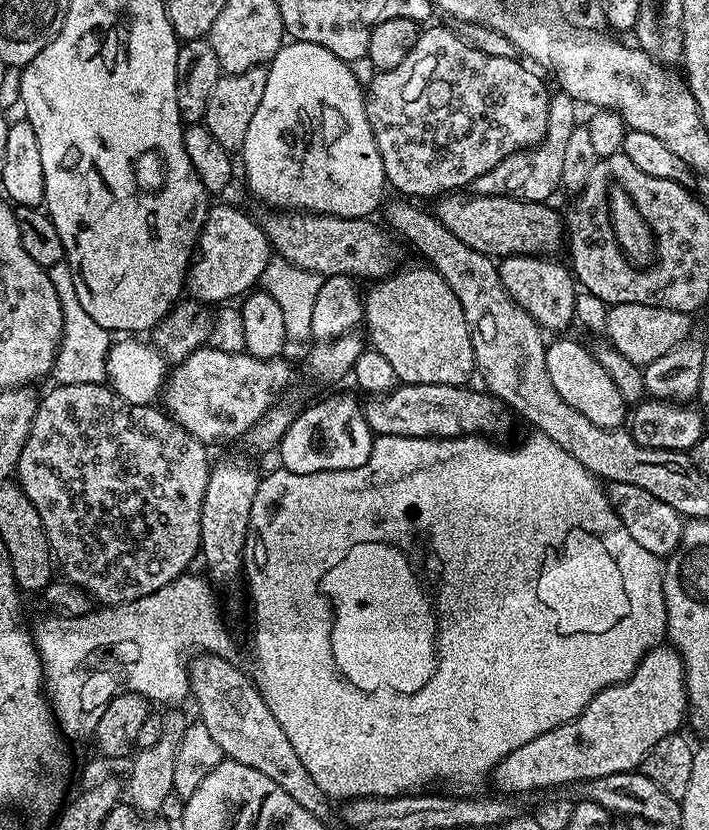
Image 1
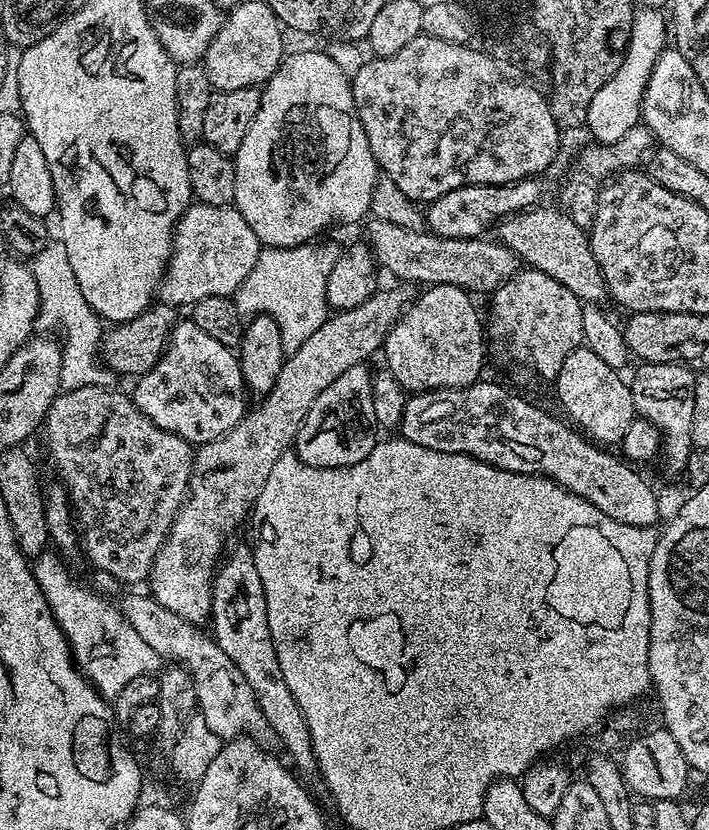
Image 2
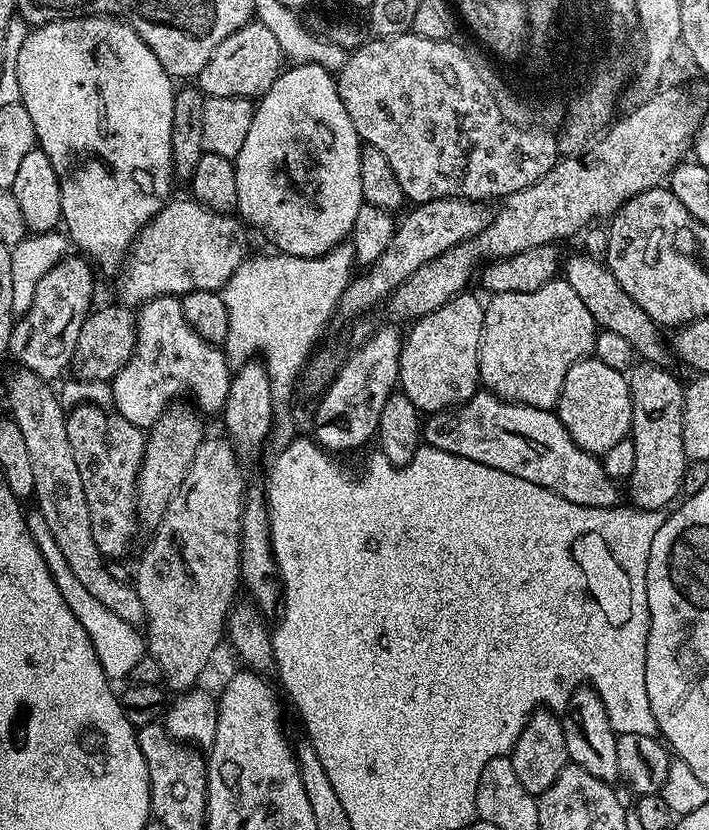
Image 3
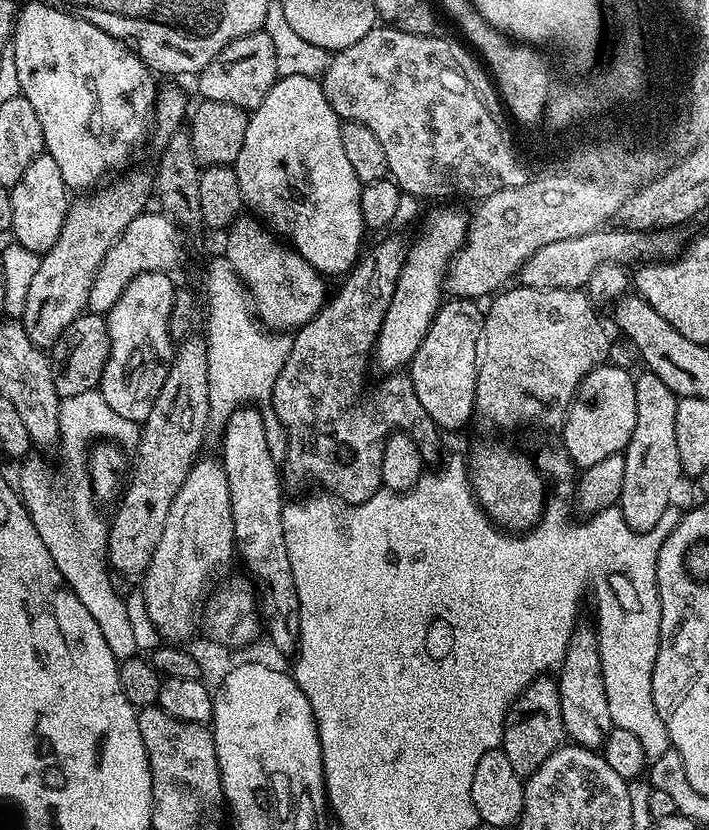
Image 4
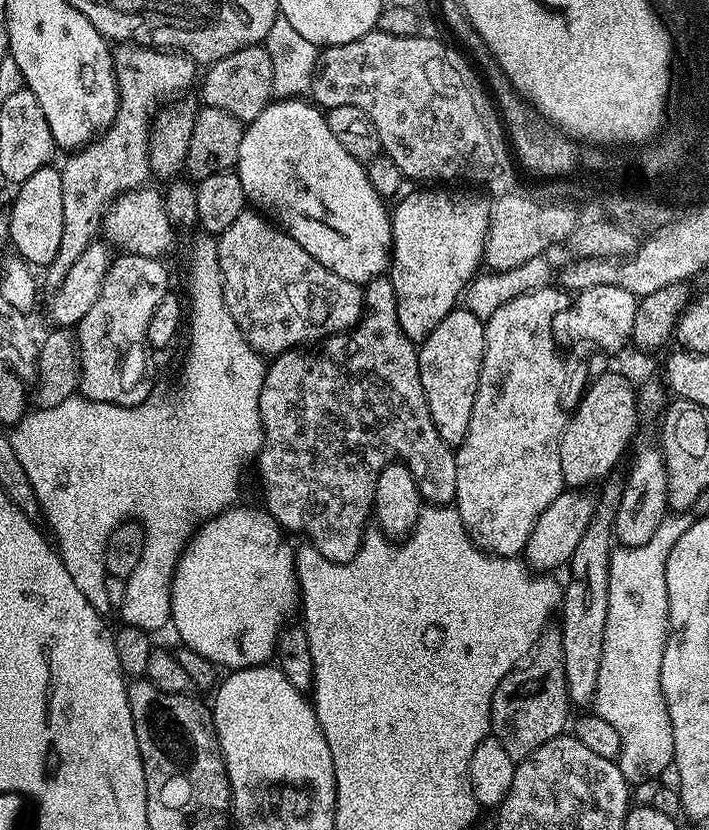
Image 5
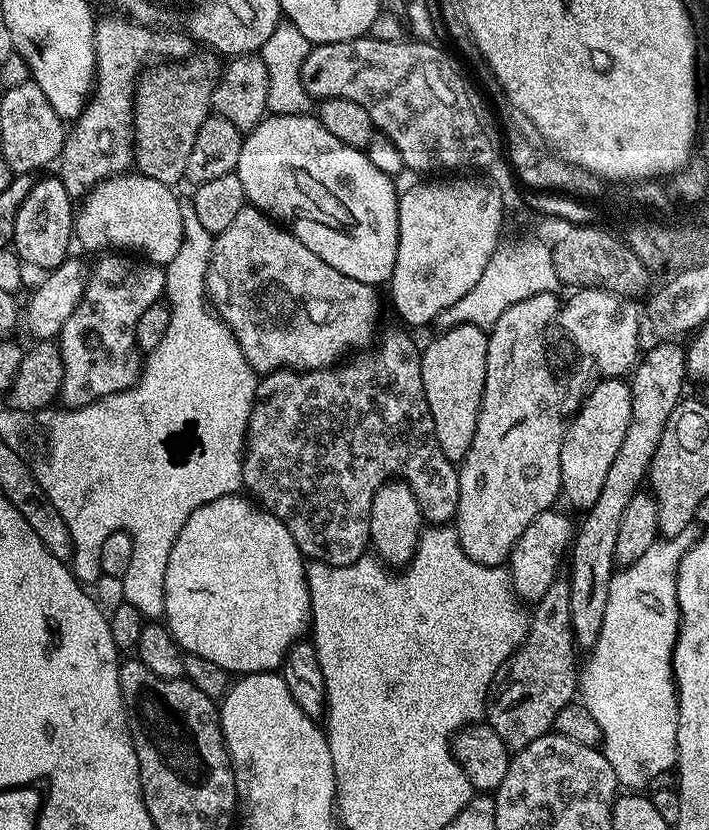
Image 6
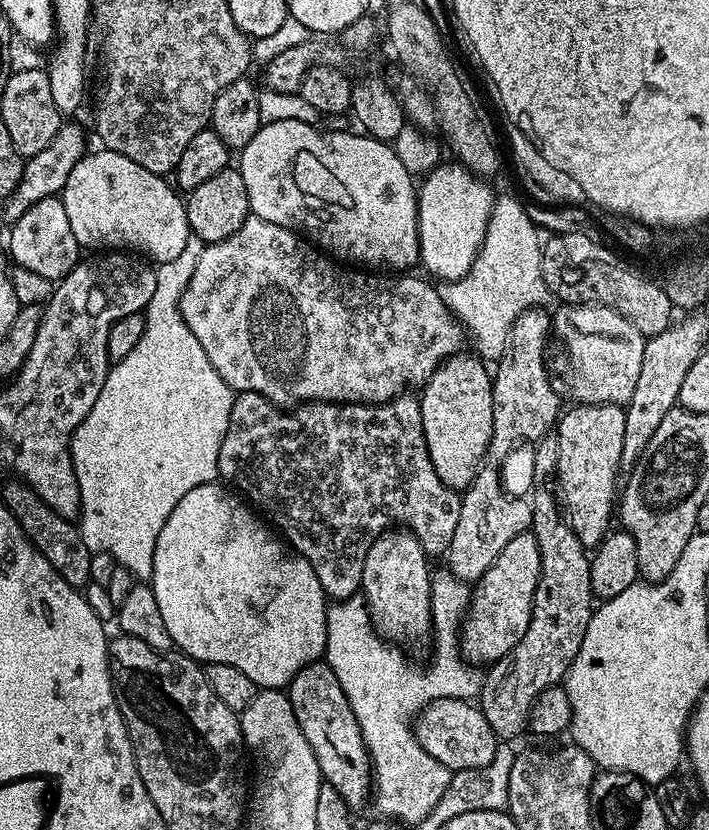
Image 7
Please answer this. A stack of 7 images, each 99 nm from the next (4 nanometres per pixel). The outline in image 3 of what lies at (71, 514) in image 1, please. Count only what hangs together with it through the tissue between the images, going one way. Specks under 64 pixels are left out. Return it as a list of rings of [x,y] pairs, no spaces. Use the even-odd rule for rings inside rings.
[[[85,402],[75,405],[75,407],[67,413],[66,438],[70,440],[70,454],[74,454],[74,463],[78,466],[78,474],[82,474],[82,490],[86,490],[86,506],[90,506],[90,526],[94,530],[94,542],[98,542],[98,550],[105,558],[127,557],[127,552],[131,550],[132,543],[136,540],[136,526],[138,526],[136,480],[139,477],[139,468],[142,466],[143,462],[146,439],[145,429],[134,426],[130,422],[126,422],[126,418],[122,418],[120,413],[115,410],[109,410],[107,407]]]

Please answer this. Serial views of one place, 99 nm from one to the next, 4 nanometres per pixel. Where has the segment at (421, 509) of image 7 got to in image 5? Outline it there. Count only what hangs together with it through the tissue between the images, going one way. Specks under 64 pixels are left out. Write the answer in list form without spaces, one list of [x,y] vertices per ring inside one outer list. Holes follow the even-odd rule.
[[[387,275],[376,276],[369,284],[363,285],[364,314],[355,328],[346,332],[338,332],[328,337],[319,345],[320,356],[311,356],[308,350],[289,350],[275,357],[267,365],[264,381],[262,382],[260,396],[260,428],[263,429],[262,444],[264,449],[260,452],[260,484],[264,487],[264,500],[266,511],[273,516],[281,529],[289,533],[301,532],[311,547],[317,548],[328,560],[339,564],[347,564],[360,552],[360,545],[364,542],[364,534],[370,524],[370,517],[374,512],[374,494],[378,486],[378,474],[387,464],[397,462],[406,464],[414,480],[418,482],[421,497],[432,506],[448,506],[455,501],[458,490],[458,466],[453,445],[447,444],[438,434],[438,426],[434,426],[434,418],[430,418],[430,406],[426,402],[426,394],[422,390],[422,378],[418,370],[420,357],[417,345],[402,330],[398,322],[398,302],[394,294],[394,286]]]

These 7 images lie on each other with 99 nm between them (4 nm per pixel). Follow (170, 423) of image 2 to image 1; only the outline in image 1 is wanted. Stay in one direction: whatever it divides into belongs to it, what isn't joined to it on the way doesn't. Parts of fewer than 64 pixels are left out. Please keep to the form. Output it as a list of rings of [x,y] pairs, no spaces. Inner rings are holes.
[[[205,346],[169,371],[164,381],[162,408],[204,445],[228,444],[235,436],[247,435],[258,418],[283,397],[280,395],[291,380],[292,368],[284,358],[259,360],[245,351],[226,354]]]

